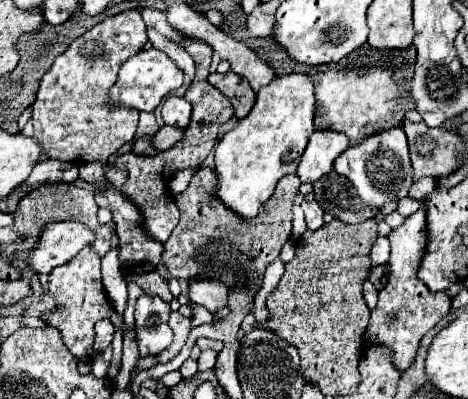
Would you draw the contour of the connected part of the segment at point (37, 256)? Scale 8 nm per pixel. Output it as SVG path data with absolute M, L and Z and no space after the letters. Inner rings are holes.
M48 222L48 226L42 226L36 246L28 252L26 264L36 274L50 274L54 266L66 264L92 242L94 232L80 222Z

